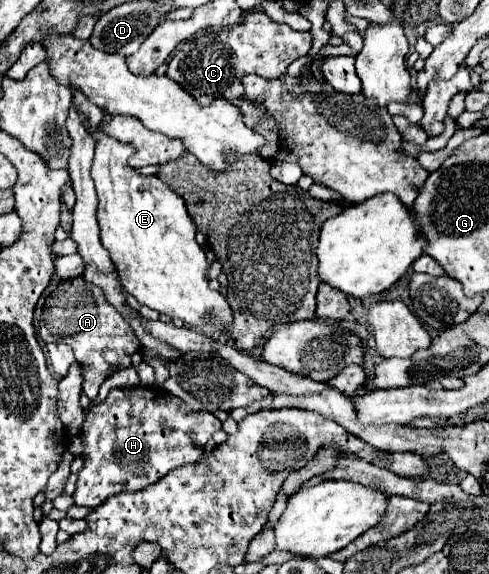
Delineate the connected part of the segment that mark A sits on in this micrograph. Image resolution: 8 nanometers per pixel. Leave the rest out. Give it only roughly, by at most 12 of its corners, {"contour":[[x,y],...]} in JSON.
{"contour":[[82,277],[46,297],[38,335],[66,343],[92,401],[142,347]]}

